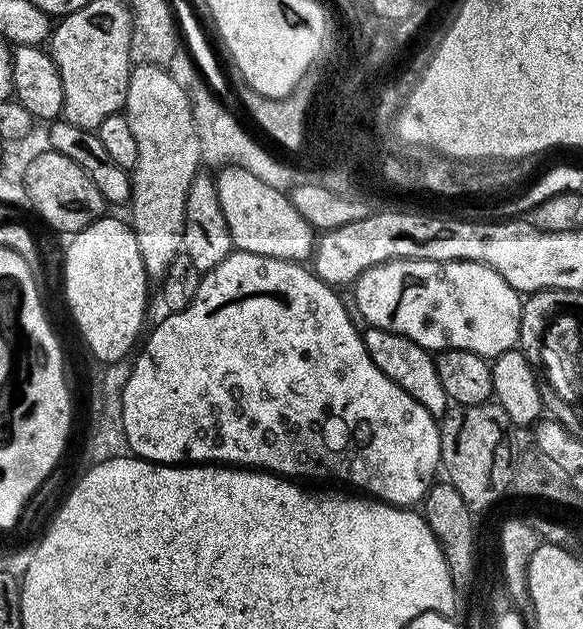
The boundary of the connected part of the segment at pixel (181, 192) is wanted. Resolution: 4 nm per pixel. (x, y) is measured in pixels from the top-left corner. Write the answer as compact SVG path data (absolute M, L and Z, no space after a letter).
M135 65L130 71L124 113L132 127L132 133L136 135L136 148L140 151L140 156L136 156L136 168L132 172L128 222L136 236L136 244L140 244L140 256L146 265L147 279L160 280L181 251L188 188L194 177L200 173L198 164L203 161L200 140L197 139L196 127L193 124L193 104L190 102L188 90L172 78L169 69Z

